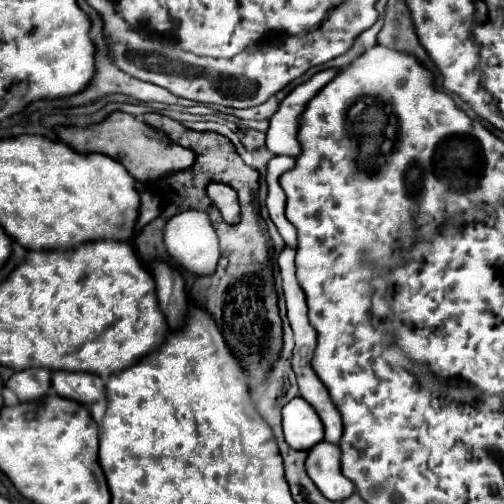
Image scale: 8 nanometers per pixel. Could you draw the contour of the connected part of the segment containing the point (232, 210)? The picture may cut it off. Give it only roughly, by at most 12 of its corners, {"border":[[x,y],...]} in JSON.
{"border":[[212,182],[208,196],[228,224],[238,224],[240,206],[230,186]]}

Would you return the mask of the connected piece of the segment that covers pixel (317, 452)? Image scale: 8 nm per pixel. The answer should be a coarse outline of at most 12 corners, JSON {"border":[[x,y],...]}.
{"border":[[340,448],[308,450],[306,472],[328,500],[354,494],[342,476]]}

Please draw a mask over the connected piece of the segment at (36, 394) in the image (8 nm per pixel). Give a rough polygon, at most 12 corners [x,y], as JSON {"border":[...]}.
{"border":[[48,368],[14,372],[6,382],[20,402],[50,392]]}

